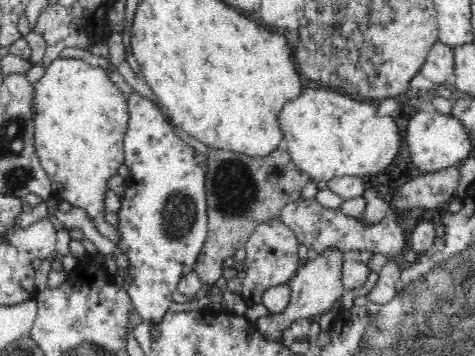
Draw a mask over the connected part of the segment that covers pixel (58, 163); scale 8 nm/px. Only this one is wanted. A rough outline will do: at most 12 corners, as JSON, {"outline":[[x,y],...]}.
{"outline":[[59,57],[33,83],[33,148],[52,197],[99,233],[124,164],[128,105],[93,62]]}

